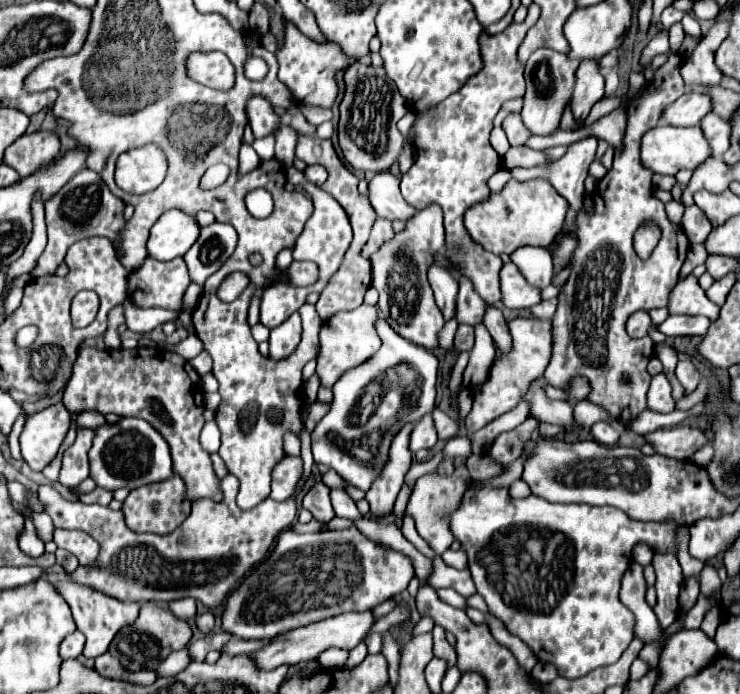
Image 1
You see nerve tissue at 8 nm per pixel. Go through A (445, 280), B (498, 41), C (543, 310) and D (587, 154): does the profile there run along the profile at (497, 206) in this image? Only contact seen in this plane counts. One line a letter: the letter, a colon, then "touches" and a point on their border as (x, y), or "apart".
A: apart
B: touches (469, 232)
C: apart
D: touches (554, 188)

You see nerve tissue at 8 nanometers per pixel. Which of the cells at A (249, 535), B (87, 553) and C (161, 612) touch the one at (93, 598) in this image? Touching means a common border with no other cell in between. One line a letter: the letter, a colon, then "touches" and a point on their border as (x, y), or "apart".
A: touches (104, 593)
B: apart
C: touches (123, 626)

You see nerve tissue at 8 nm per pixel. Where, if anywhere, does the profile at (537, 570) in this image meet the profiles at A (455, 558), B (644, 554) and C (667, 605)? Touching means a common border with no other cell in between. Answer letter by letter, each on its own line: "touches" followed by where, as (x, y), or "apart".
A: touches (466, 557)
B: touches (641, 542)
C: touches (664, 552)

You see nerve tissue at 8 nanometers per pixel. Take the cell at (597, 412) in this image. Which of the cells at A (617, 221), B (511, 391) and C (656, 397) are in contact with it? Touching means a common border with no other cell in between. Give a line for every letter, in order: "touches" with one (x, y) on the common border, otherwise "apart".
A: touches (605, 409)
B: apart
C: apart

